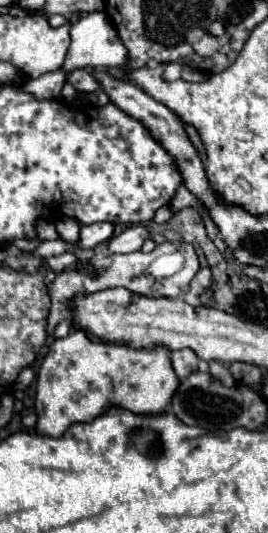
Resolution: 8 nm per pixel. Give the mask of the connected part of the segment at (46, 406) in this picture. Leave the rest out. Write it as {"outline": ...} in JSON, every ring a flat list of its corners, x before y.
{"outline":[[72,329,68,337,56,339,50,345,38,371,36,431,60,437,72,423,92,421,110,405,124,407,132,413,160,413,168,407,178,383,168,349,132,349,126,345,94,343,84,331]]}

